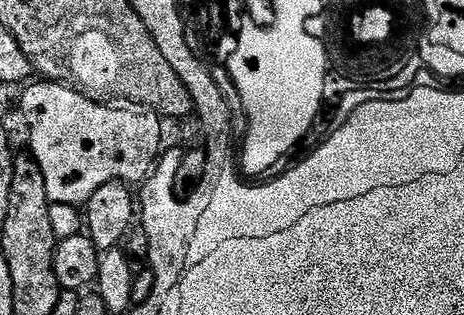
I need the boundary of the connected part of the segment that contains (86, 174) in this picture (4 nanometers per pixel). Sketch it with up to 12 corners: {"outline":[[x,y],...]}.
{"outline":[[27,83],[28,152],[51,204],[138,186],[163,151],[155,113]]}

